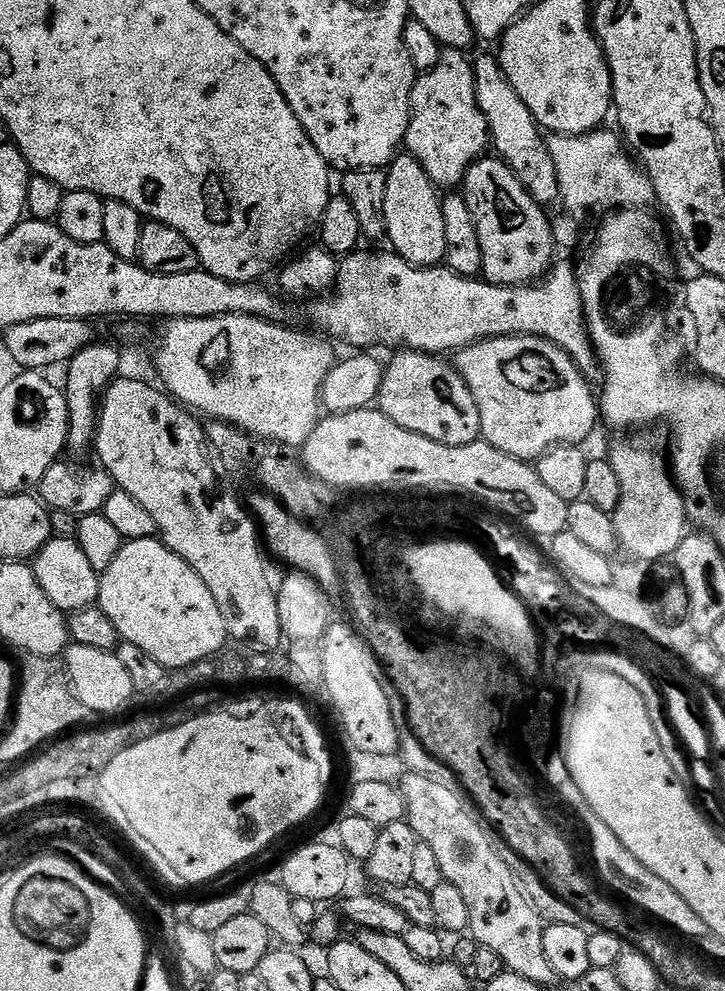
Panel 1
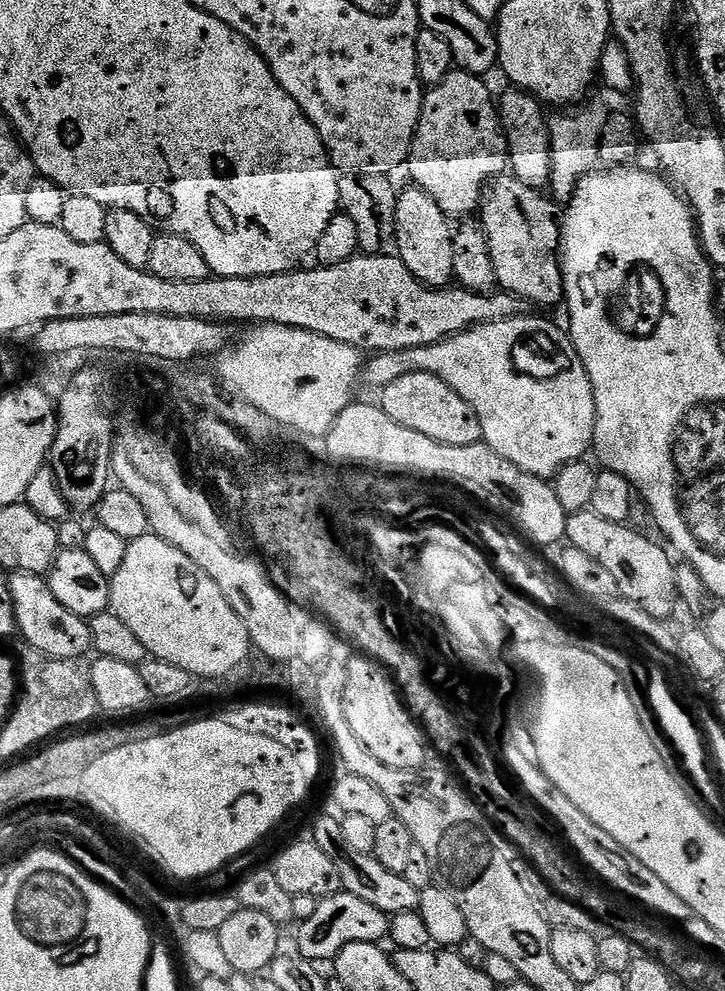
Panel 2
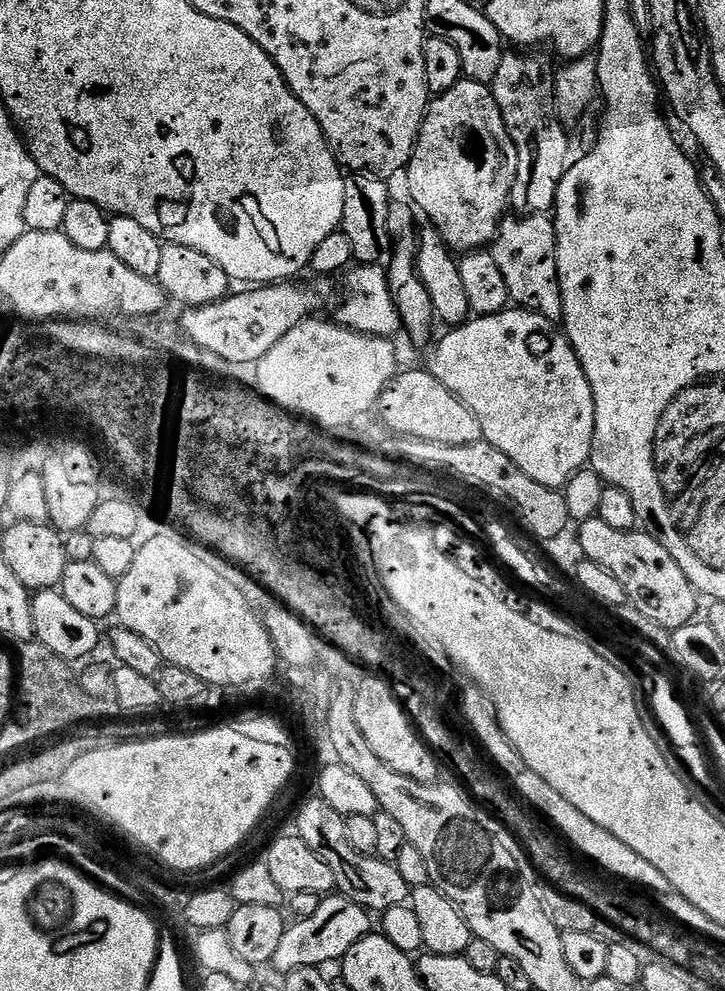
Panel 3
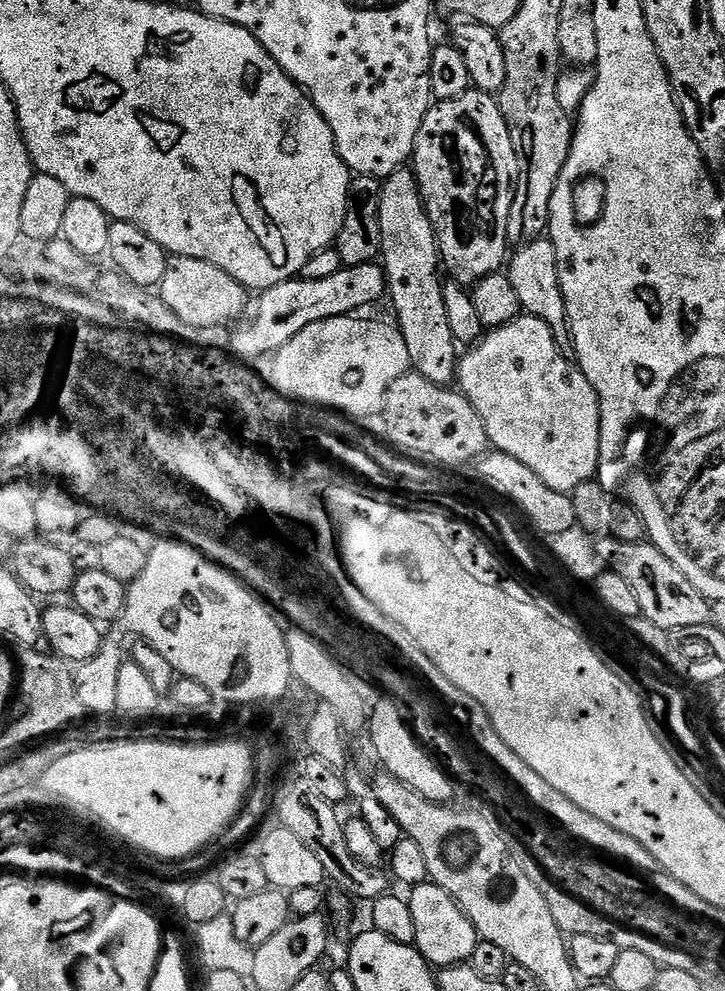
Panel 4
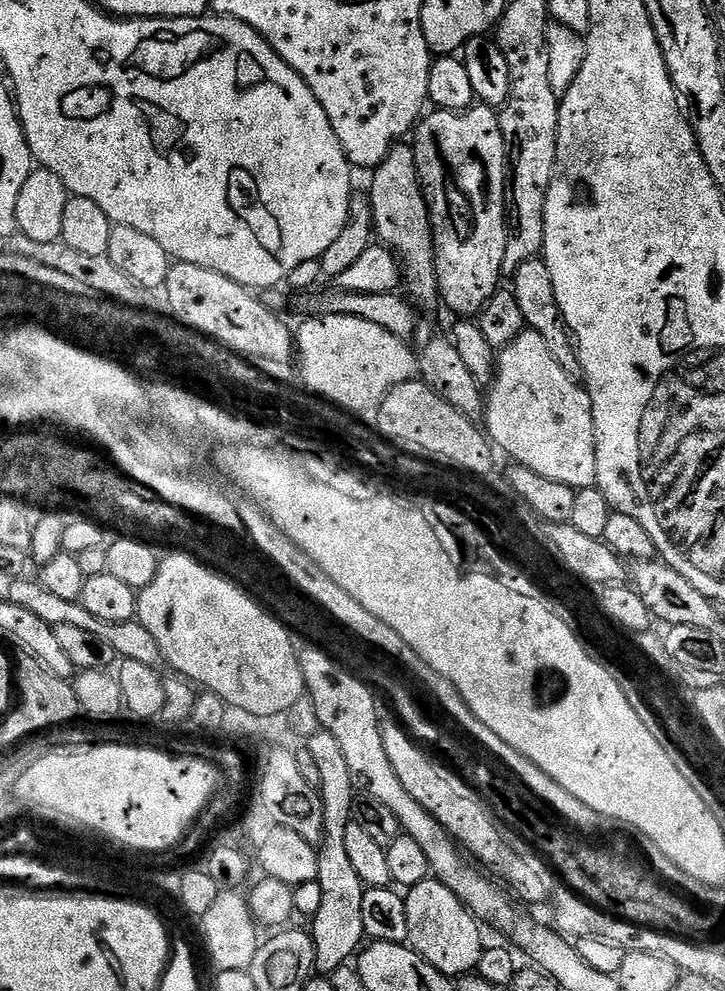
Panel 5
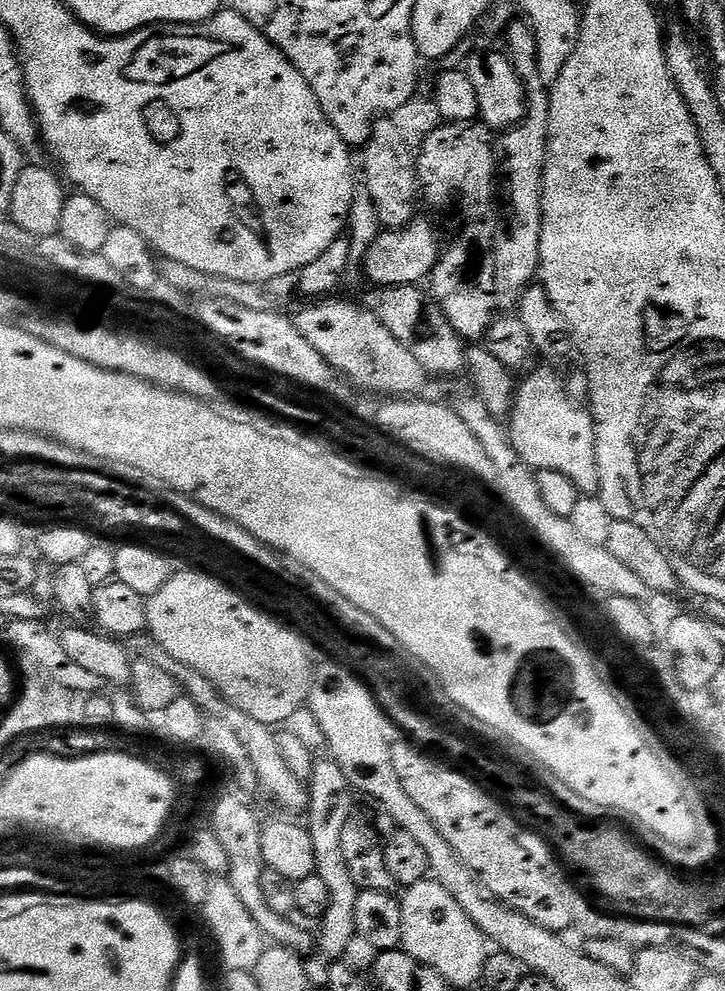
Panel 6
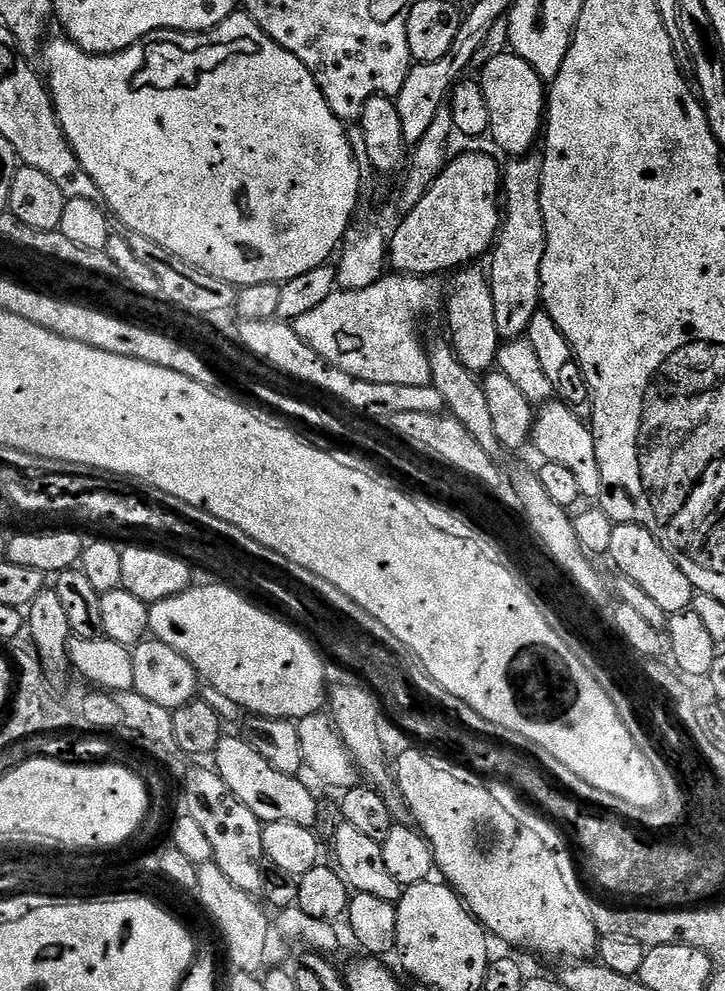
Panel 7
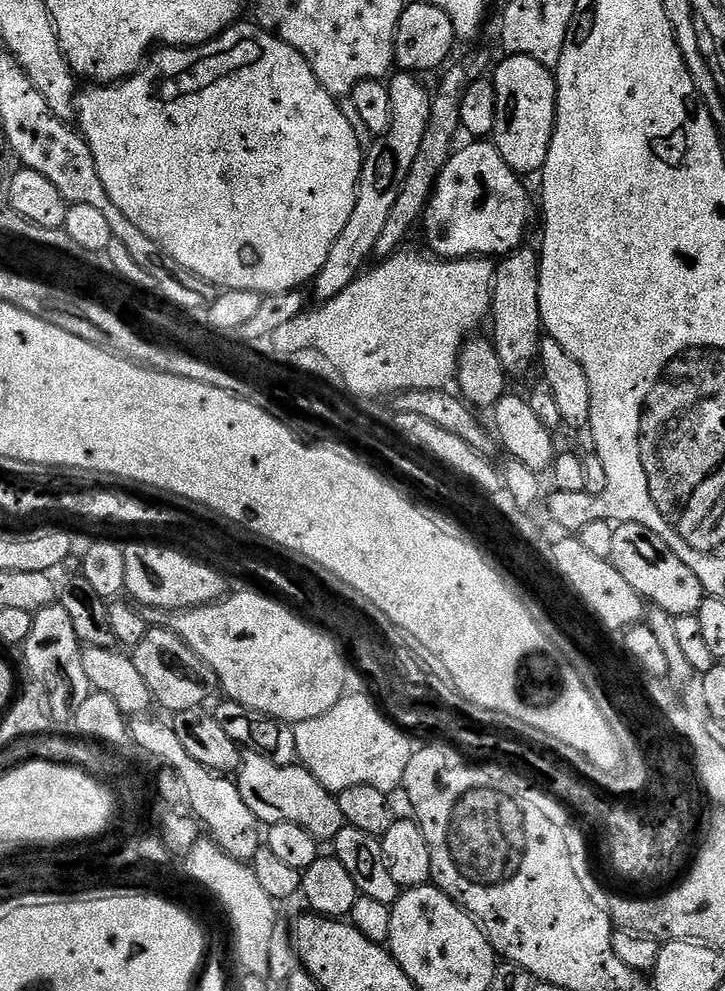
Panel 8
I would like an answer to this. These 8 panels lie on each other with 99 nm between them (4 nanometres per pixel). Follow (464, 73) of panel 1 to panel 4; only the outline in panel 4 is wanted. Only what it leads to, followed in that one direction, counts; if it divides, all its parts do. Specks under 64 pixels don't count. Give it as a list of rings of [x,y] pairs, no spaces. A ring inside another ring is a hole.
[[[469,90],[453,100],[433,103],[418,130],[410,164],[416,173],[424,209],[436,231],[443,271],[447,275],[449,272],[455,283],[465,286],[474,286],[482,278],[501,271],[510,256],[508,219],[516,178],[516,155],[499,99],[491,92]]]

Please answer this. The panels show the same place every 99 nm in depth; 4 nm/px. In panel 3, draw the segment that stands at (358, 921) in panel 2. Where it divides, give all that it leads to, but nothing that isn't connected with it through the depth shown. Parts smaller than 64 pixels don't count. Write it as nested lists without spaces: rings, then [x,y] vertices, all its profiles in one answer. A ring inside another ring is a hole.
[[[329,894],[321,899],[318,910],[314,910],[314,914],[310,914],[310,918],[305,920],[296,920],[289,923],[282,934],[282,942],[278,942],[278,948],[274,950],[271,967],[277,968],[280,974],[287,974],[298,970],[299,968],[320,968],[328,964],[331,960],[336,962],[343,961],[344,956],[363,936],[369,935],[373,931],[374,920],[367,908],[358,906],[358,902],[354,902],[350,898],[339,894]]]

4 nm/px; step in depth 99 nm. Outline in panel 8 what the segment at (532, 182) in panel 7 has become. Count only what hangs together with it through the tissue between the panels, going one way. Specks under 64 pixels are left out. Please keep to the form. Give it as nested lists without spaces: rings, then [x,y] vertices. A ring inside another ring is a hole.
[[[521,246],[510,255],[503,257],[495,265],[492,278],[492,311],[490,313],[490,339],[496,346],[496,353],[502,362],[504,371],[509,374],[524,372],[533,367],[534,361],[540,355],[542,325],[540,323],[540,303],[538,302],[538,286],[540,285],[540,258],[535,247]]]

